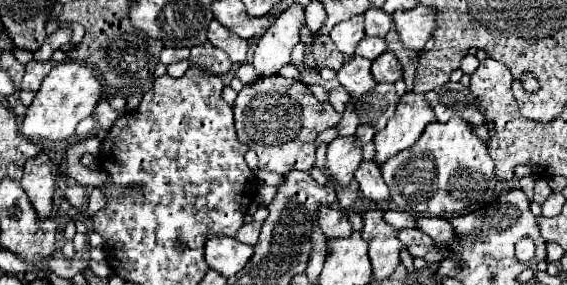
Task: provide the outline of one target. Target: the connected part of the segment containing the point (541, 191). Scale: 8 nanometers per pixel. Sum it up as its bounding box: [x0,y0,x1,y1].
[535,179,551,205]

